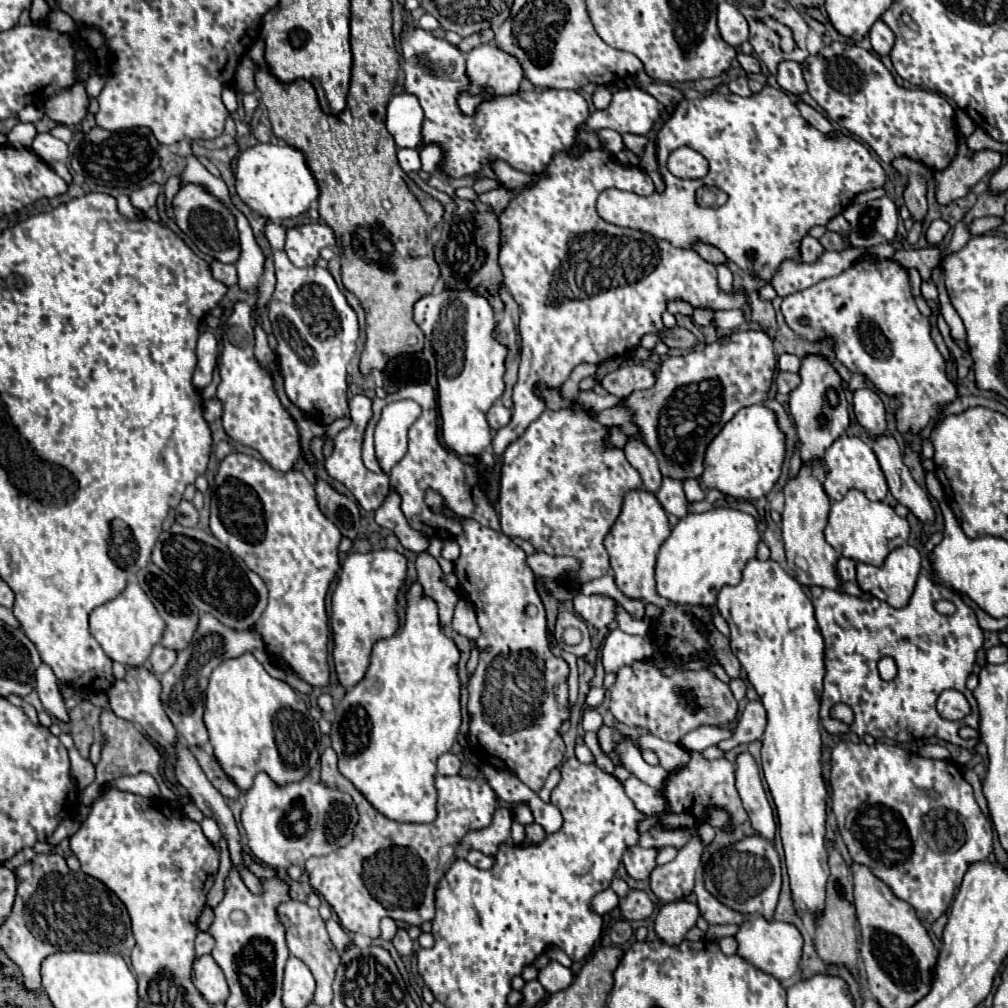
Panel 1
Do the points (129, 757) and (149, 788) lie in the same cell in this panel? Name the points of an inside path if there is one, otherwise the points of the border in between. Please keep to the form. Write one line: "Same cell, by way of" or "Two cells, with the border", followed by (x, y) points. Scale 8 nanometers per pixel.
Two cells, with the border (107, 785), (113, 782), (113, 780), (118, 780), (125, 776), (138, 776), (142, 773), (151, 774), (157, 780)

